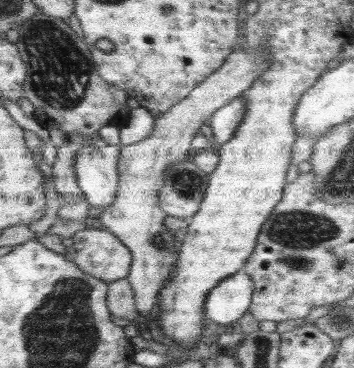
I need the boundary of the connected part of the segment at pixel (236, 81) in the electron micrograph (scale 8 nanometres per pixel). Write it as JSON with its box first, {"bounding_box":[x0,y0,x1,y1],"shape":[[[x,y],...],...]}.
{"bounding_box":[95,46,272,321],"shape":[[[268,46],[256,50],[237,47],[212,75],[156,119],[154,129],[146,139],[124,145],[120,149],[117,161],[117,173],[120,176],[118,192],[115,201],[103,209],[95,224],[110,231],[130,251],[132,263],[126,278],[134,290],[136,310],[141,320],[147,321],[154,317],[156,309],[159,309],[158,293],[172,277],[178,261],[174,235],[168,235],[169,229],[163,223],[167,214],[157,203],[164,173],[172,164],[192,158],[194,150],[191,141],[200,133],[205,119],[252,87],[252,83],[272,63],[272,56],[268,53]]]}

